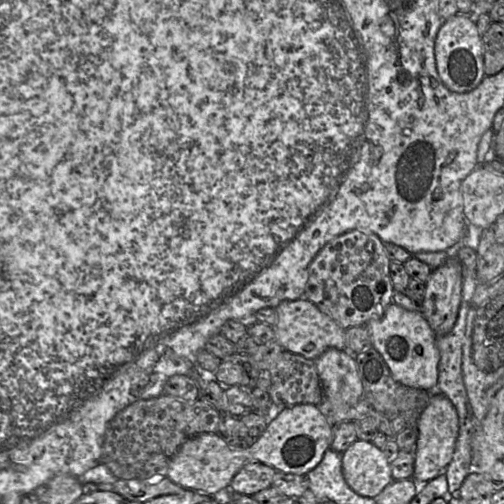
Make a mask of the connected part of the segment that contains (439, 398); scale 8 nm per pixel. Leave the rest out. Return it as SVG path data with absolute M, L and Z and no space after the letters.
M436 390L432 392L428 405L418 418L417 430L418 439L413 476L424 484L441 474L446 474L455 452L459 435L459 418L455 406L447 396Z

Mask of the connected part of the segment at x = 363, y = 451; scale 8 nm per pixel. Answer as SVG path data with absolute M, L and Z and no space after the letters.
M356 440L342 454L342 472L359 495L374 498L393 481L391 462L371 441Z

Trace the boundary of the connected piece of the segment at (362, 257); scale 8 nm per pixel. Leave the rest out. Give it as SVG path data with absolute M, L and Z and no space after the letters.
M360 230L347 232L327 244L315 256L308 269L303 298L311 301L344 330L366 325L374 317L383 315L385 309L392 303L395 290L390 278L390 264L385 243L379 236Z

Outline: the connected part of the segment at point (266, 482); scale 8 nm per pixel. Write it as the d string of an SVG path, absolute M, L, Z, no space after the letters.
M248 461L235 474L229 488L232 492L253 496L272 486L276 470L259 461Z

